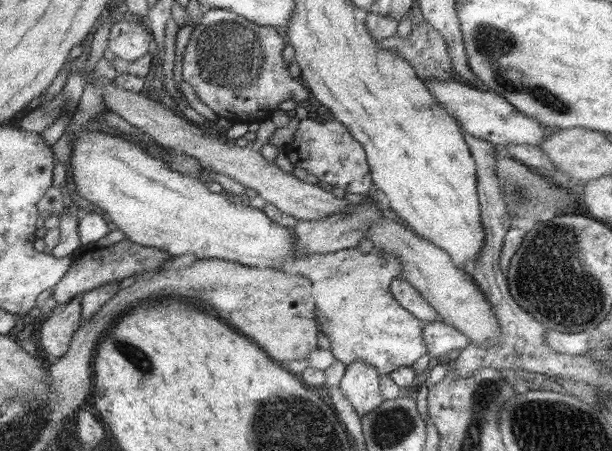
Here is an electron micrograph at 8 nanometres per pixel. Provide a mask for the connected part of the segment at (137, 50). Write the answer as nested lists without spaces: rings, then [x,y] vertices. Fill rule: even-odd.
[[[117,21],[110,28],[106,48],[121,60],[137,60],[152,51],[152,36],[145,25]]]

